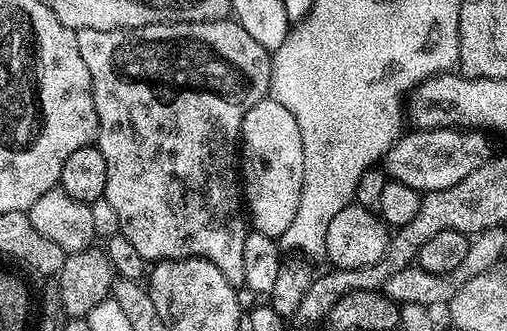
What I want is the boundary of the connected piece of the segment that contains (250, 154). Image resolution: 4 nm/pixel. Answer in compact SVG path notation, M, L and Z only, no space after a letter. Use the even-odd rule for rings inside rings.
M271 98L259 100L244 115L239 143L242 145L242 200L251 227L278 238L290 230L290 222L294 222L302 198L304 151L298 122L294 122L294 114L290 114L282 102Z

